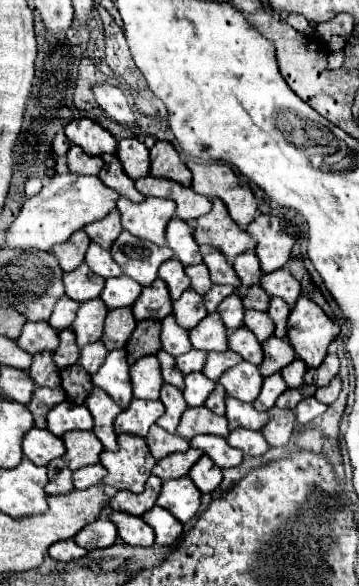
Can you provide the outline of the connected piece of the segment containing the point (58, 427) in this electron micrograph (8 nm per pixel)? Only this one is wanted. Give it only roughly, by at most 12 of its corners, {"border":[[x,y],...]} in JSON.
{"border":[[65,400],[49,410],[47,428],[55,436],[93,430],[87,406]]}

